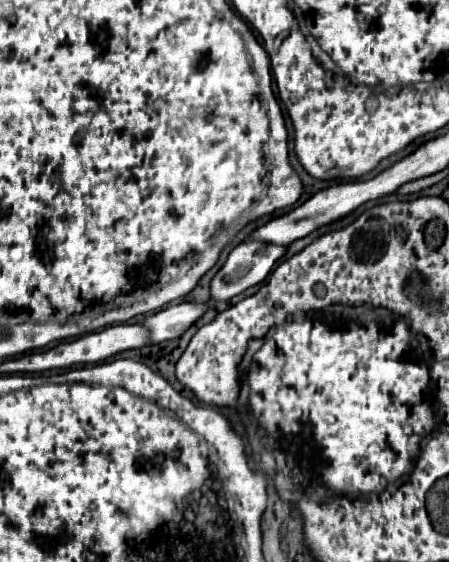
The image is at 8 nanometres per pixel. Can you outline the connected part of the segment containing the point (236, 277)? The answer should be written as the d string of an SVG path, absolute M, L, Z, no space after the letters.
M247 242L231 250L225 264L217 270L211 280L209 292L213 302L229 302L233 296L241 294L249 286L265 280L273 270L273 264L285 254L285 248Z

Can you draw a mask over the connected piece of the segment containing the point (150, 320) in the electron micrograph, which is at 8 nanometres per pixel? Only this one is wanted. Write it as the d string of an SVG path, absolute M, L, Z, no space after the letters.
M177 304L173 308L165 308L161 312L155 312L153 316L147 316L141 326L149 330L149 340L153 344L179 338L203 312L207 310L207 304Z

